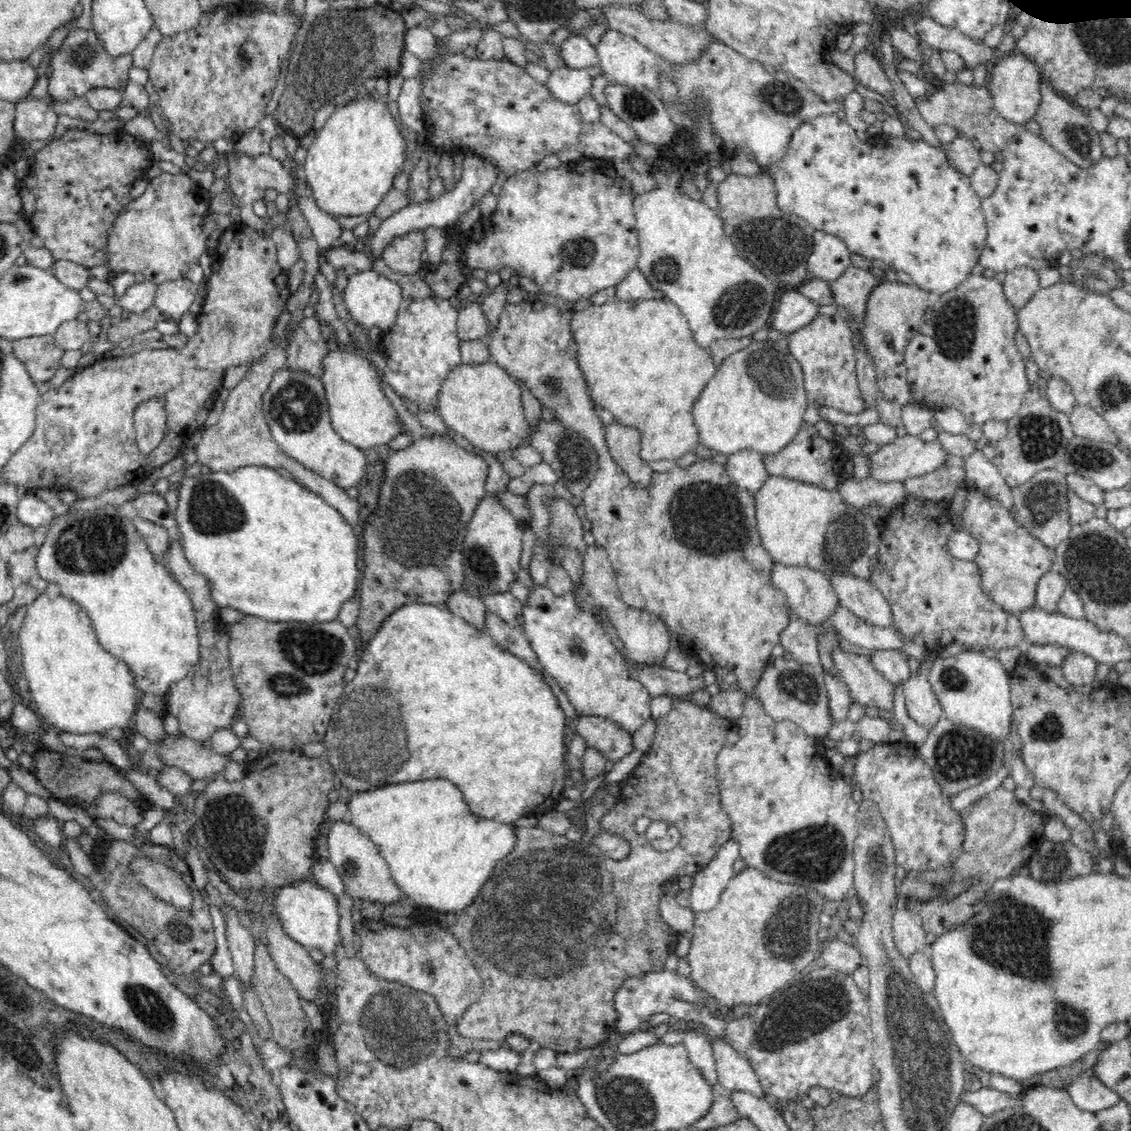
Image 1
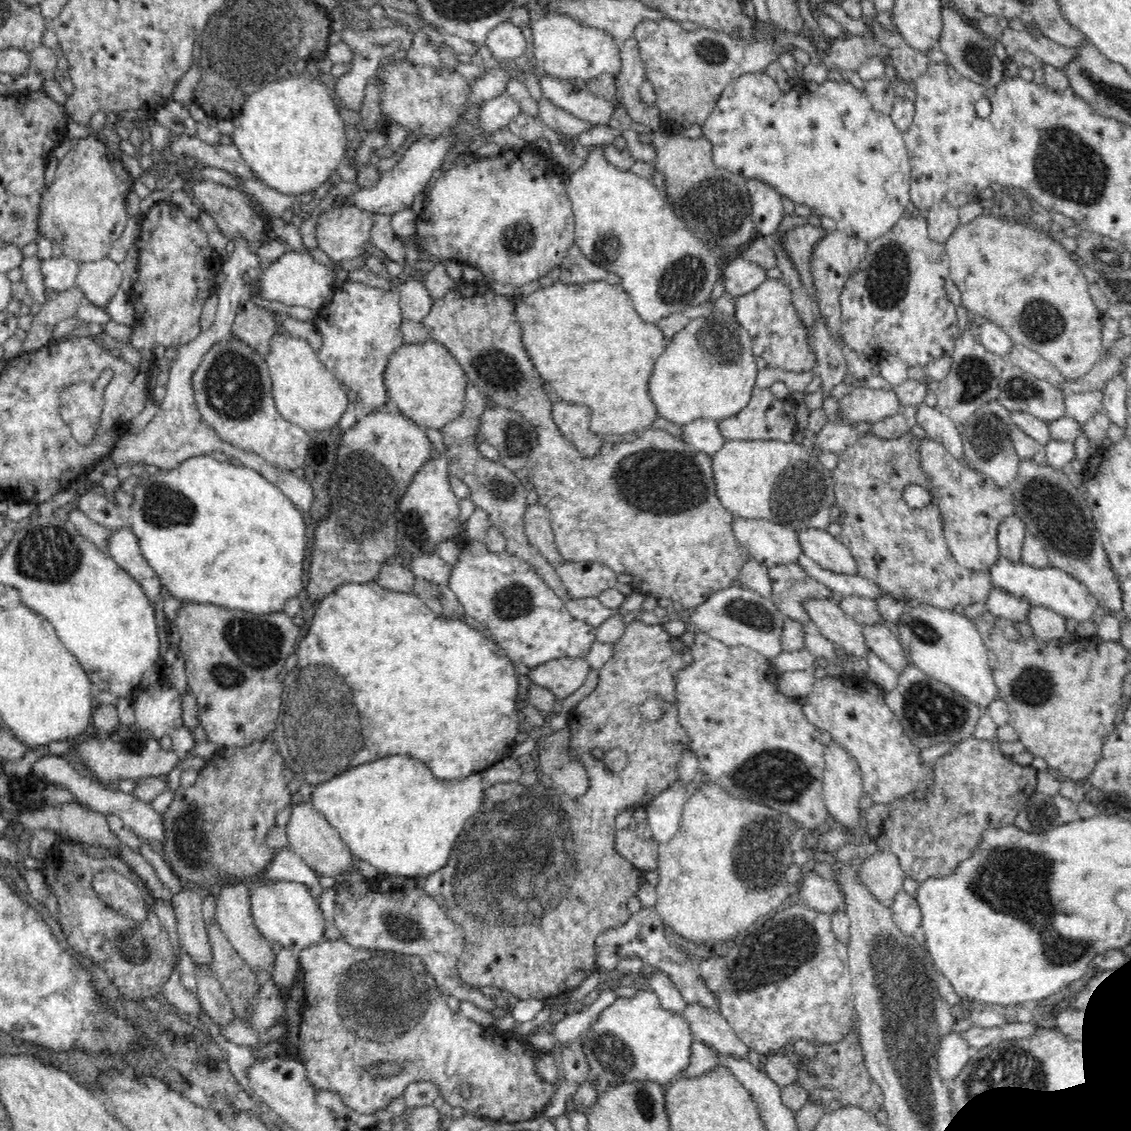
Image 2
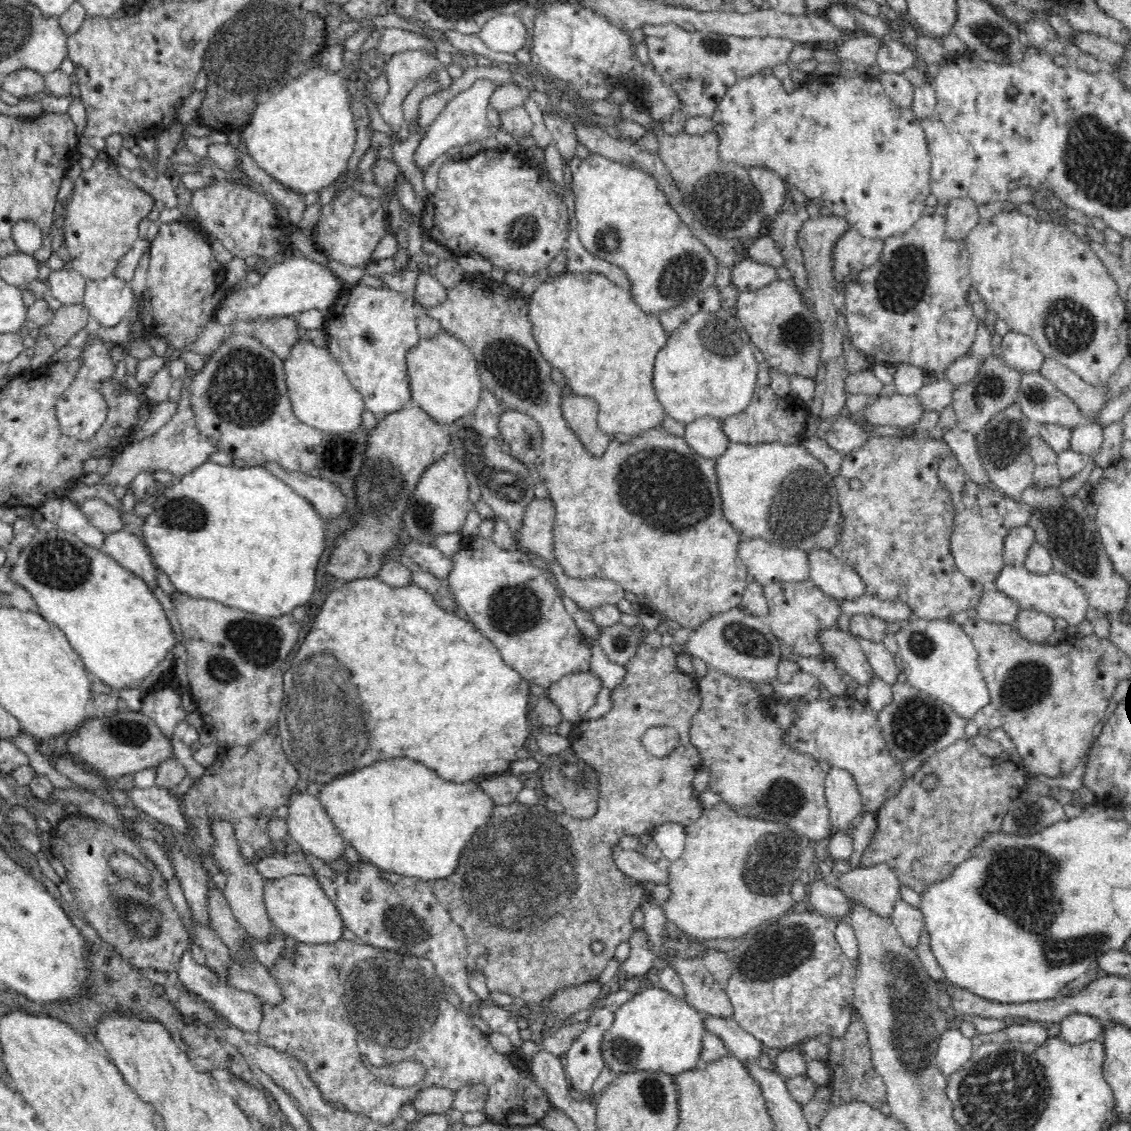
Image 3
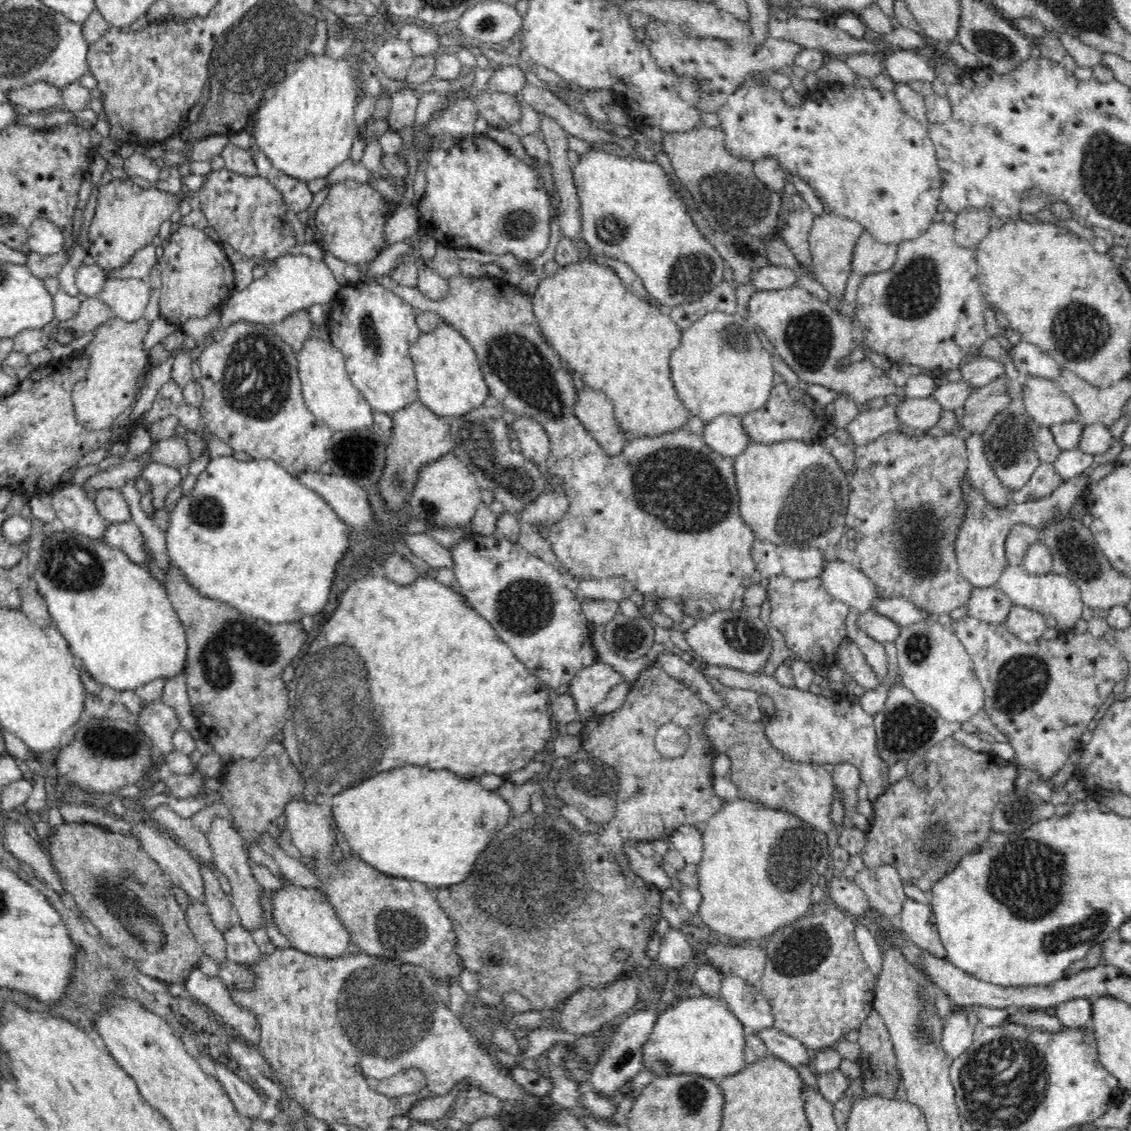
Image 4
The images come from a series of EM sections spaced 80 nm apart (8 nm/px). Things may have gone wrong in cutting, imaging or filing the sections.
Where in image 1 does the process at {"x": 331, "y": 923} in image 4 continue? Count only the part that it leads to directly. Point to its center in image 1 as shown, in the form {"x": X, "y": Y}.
{"x": 310, "y": 917}

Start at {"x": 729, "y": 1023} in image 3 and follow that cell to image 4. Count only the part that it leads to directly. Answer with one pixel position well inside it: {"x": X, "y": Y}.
{"x": 778, "y": 1044}

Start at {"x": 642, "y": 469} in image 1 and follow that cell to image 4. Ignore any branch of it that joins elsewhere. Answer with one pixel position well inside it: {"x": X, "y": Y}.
{"x": 593, "y": 407}

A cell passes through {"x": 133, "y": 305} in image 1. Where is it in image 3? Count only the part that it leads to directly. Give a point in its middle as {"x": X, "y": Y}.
{"x": 67, "y": 286}

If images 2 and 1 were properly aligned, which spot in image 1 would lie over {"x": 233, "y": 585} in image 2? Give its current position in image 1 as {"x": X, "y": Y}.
{"x": 289, "y": 596}

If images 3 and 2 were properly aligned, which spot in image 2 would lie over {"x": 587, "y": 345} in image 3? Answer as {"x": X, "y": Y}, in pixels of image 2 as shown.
{"x": 588, "y": 352}

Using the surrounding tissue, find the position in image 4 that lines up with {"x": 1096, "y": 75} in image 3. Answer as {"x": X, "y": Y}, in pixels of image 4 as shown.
{"x": 1108, "y": 90}

